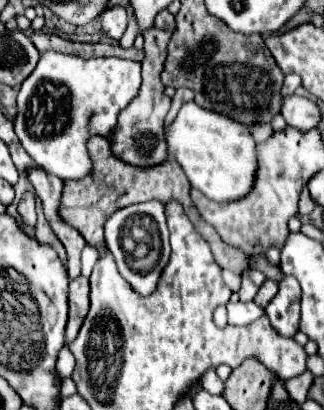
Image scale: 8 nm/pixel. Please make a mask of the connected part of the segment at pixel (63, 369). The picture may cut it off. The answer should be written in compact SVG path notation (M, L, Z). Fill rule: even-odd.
M63 346L61 352L59 352L59 362L57 362L57 370L61 374L61 378L67 378L73 374L73 368L75 368L75 356L71 354L69 346Z

